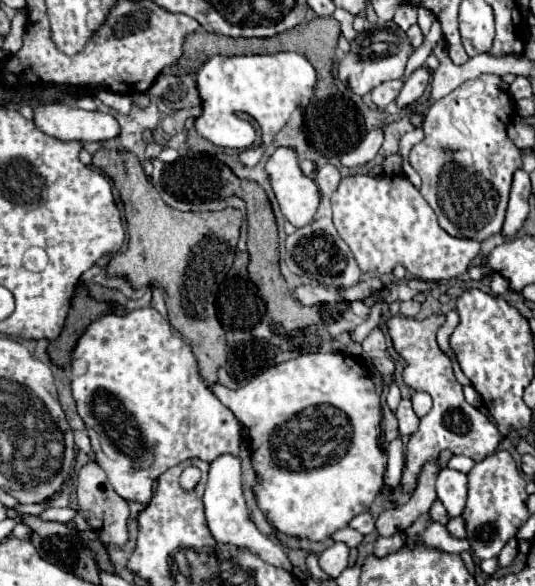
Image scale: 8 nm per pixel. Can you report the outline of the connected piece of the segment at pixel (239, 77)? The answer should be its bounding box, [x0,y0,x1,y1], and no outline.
[197,53,317,165]

